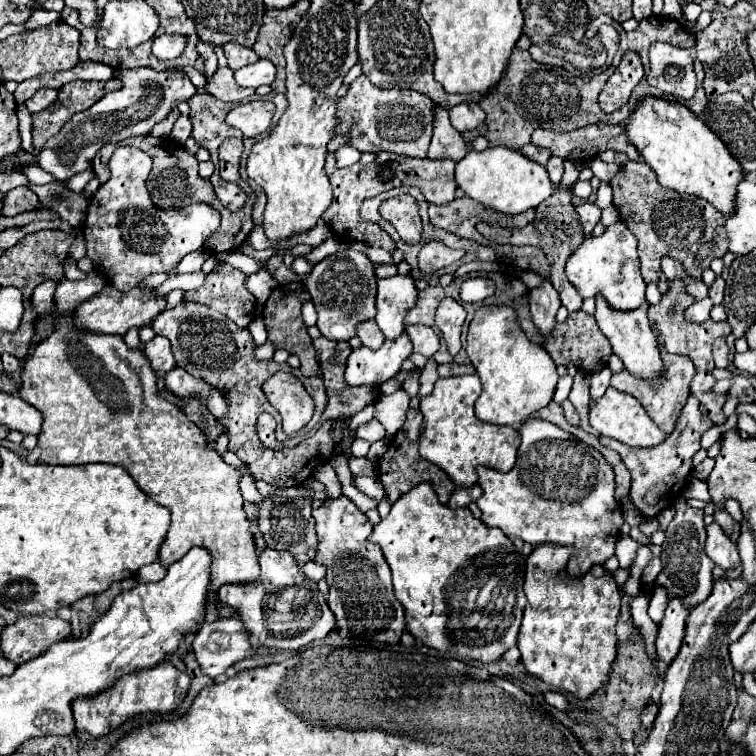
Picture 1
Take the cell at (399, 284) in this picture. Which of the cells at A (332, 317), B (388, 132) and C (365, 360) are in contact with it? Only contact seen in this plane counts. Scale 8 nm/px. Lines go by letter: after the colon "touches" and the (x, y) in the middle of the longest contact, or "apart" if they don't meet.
A: touches (375, 299)
B: apart
C: touches (395, 338)

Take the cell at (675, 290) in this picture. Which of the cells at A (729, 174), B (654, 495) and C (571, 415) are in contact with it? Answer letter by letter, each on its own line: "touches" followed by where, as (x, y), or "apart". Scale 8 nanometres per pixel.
A: apart
B: touches (702, 412)
C: apart

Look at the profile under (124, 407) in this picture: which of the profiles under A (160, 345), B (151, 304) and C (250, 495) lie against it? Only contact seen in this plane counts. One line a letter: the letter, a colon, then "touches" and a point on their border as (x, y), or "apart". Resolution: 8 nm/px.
A: touches (148, 359)
B: touches (91, 331)
C: touches (239, 486)

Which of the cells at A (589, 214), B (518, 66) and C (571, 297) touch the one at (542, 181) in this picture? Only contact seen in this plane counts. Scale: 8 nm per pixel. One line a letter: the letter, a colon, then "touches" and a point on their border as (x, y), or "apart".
A: apart
B: touches (504, 147)
C: touches (547, 198)

